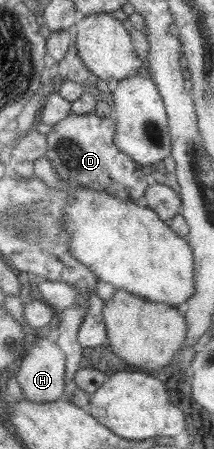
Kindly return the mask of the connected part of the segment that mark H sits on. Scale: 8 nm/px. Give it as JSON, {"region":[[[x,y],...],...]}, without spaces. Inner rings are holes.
{"region":[[[37,337],[16,374],[24,399],[35,403],[60,400],[65,390],[65,357],[54,341]]]}

